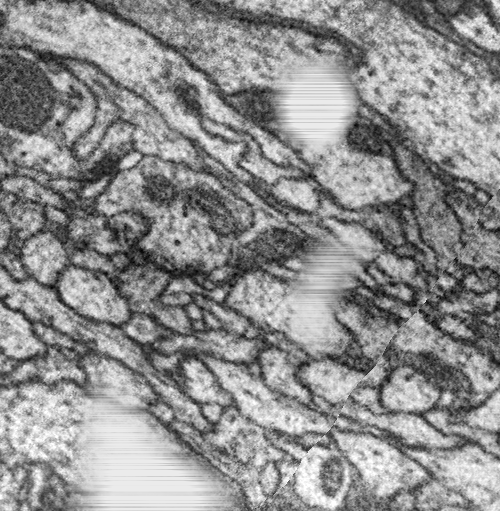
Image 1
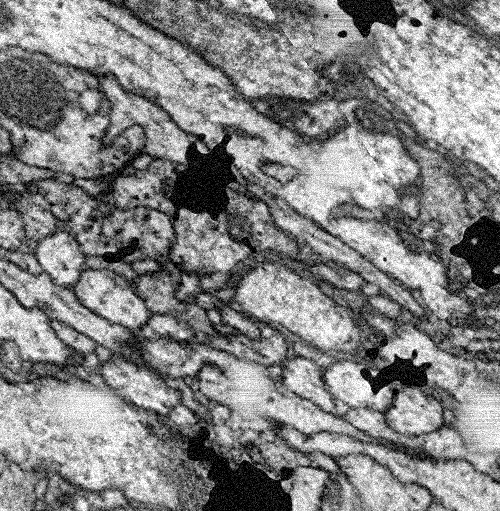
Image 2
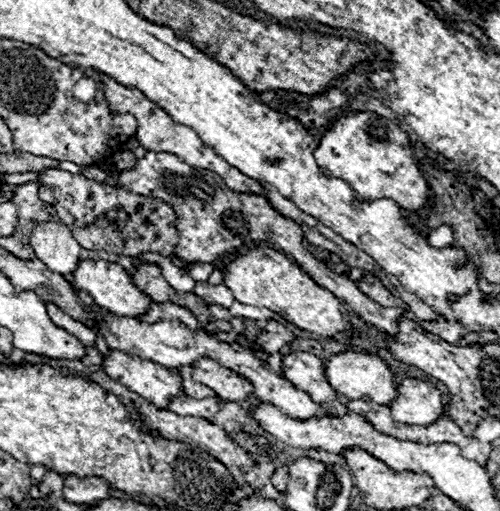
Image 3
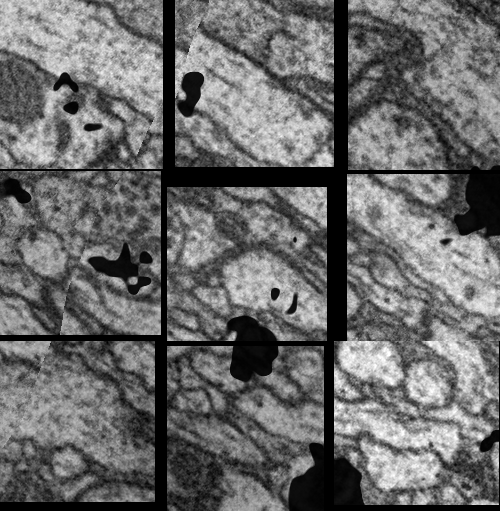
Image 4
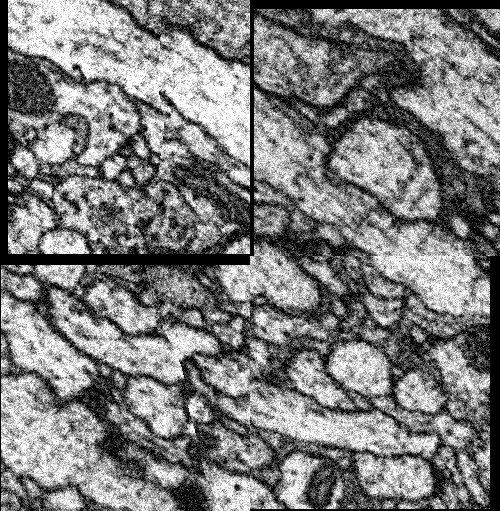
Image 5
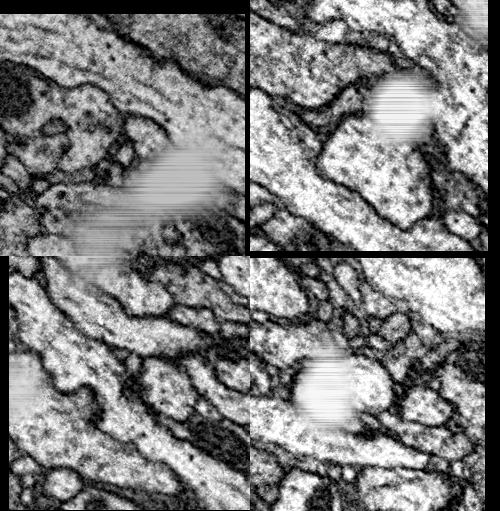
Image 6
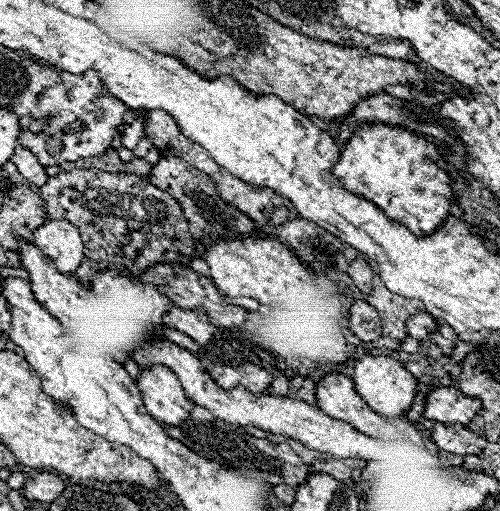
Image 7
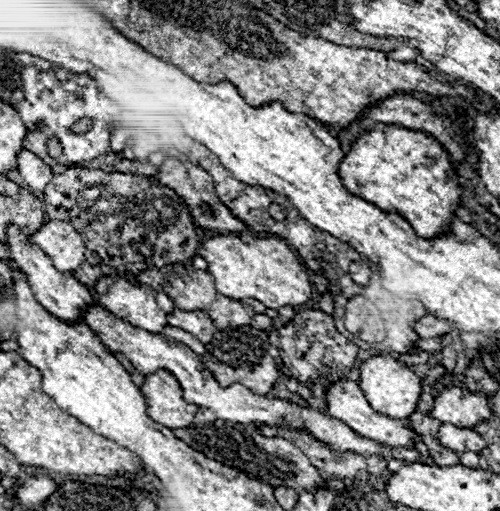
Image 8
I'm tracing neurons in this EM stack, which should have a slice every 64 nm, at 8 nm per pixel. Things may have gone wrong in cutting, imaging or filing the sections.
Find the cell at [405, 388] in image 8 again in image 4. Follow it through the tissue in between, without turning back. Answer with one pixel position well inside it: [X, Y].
[371, 359]

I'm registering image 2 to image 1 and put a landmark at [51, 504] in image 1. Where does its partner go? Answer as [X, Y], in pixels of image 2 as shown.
[66, 505]

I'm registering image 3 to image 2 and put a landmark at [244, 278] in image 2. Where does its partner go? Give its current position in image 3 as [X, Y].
[238, 267]

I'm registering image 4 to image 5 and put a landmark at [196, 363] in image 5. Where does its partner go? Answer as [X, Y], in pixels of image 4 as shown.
[193, 355]

